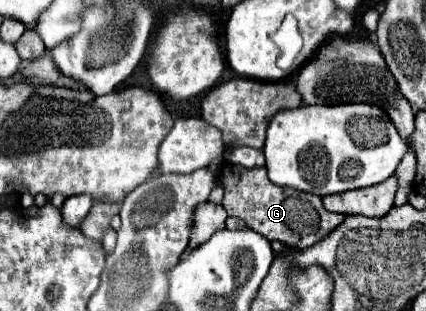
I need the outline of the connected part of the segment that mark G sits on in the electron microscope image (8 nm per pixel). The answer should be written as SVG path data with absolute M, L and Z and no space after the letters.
M224 163L218 171L218 181L224 187L224 209L228 215L244 219L250 229L264 235L268 241L280 241L292 249L306 249L326 237L336 225L342 223L344 215L330 213L324 209L322 199L312 193L302 193L290 189L282 189L266 177L264 167L246 169L242 165Z

